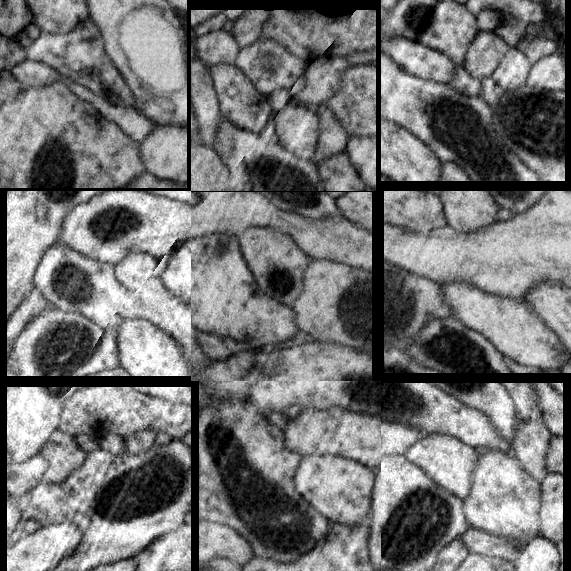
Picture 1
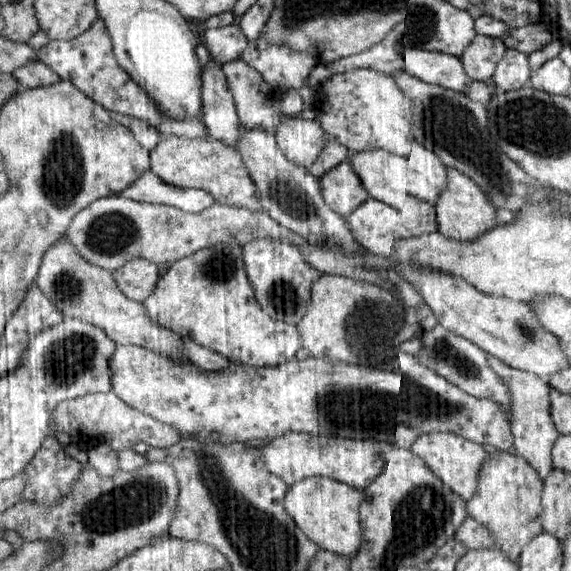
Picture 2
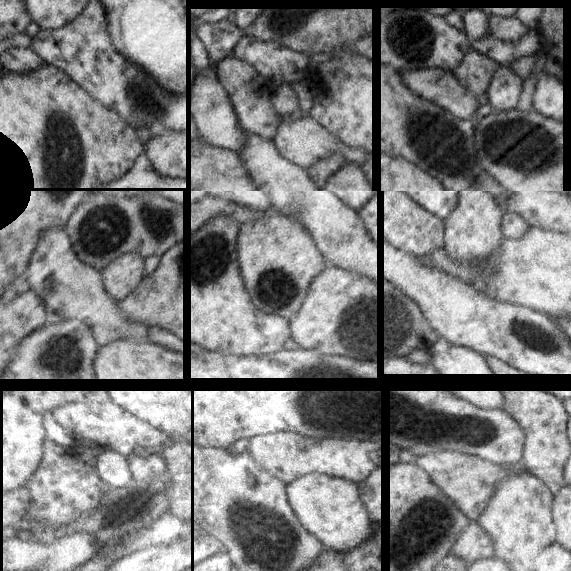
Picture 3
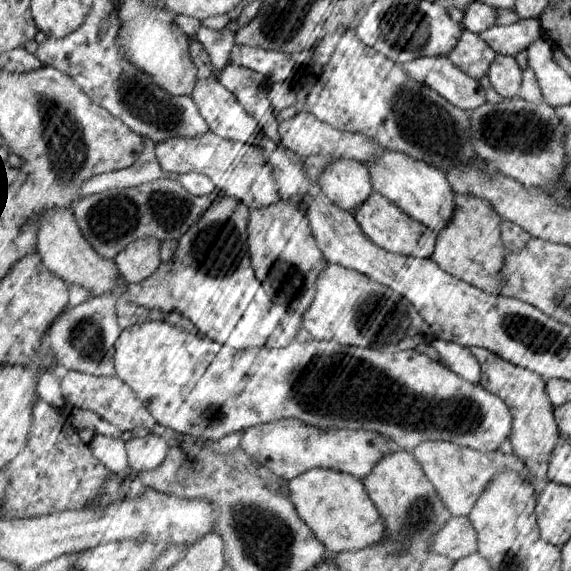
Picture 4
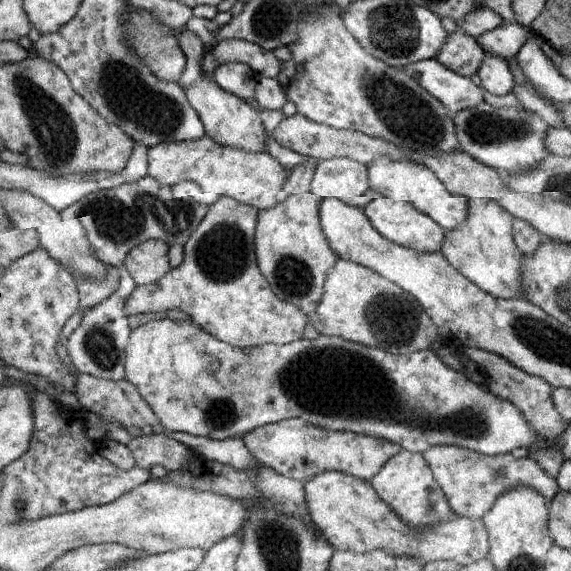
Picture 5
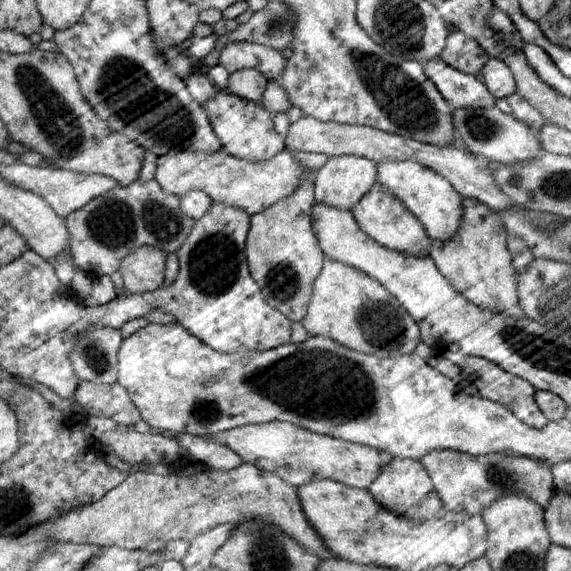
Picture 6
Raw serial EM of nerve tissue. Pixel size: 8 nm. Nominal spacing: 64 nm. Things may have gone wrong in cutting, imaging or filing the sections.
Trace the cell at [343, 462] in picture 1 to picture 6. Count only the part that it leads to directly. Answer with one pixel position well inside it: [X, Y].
[354, 524]

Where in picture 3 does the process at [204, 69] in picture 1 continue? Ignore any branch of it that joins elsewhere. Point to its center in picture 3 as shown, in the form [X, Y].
[217, 122]

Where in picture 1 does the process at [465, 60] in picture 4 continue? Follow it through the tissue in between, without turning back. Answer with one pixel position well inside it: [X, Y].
[484, 57]

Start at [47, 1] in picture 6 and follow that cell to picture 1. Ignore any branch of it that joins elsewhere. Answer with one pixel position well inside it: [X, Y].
[60, 4]

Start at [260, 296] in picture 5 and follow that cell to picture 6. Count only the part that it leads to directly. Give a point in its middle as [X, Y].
[25, 324]

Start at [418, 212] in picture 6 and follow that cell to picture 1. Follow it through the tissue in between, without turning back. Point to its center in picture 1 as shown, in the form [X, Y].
[387, 147]

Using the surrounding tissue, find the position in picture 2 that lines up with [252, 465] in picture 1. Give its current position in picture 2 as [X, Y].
[237, 486]

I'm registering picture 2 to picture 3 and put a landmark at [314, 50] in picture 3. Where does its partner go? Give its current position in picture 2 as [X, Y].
[315, 57]

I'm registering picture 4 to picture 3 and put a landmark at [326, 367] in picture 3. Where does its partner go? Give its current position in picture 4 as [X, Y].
[341, 360]

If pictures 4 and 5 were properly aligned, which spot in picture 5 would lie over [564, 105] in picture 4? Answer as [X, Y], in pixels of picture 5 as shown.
[558, 107]

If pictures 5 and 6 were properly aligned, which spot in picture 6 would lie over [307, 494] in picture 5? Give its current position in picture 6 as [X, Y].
[299, 497]

